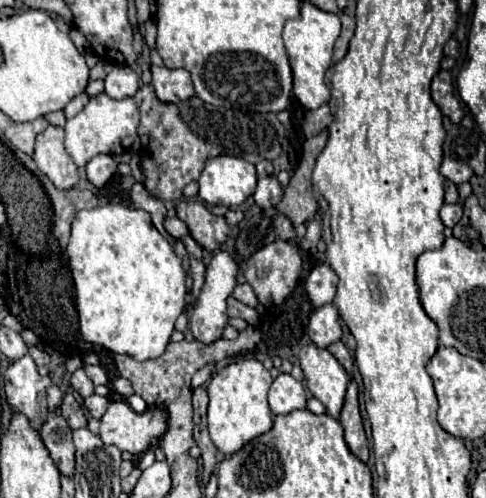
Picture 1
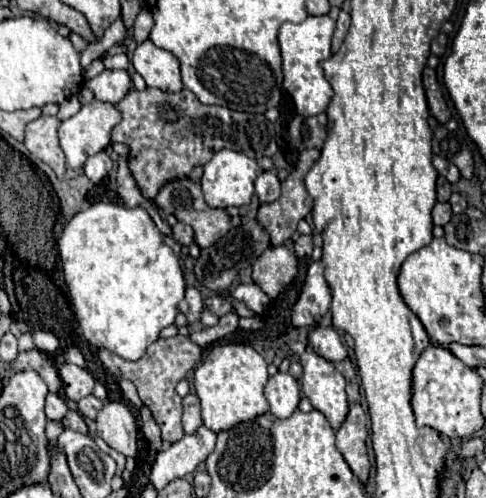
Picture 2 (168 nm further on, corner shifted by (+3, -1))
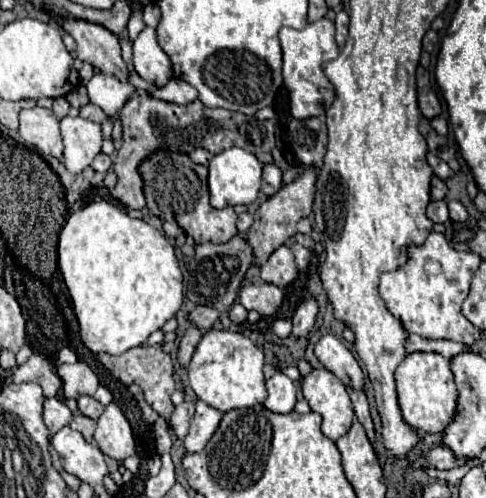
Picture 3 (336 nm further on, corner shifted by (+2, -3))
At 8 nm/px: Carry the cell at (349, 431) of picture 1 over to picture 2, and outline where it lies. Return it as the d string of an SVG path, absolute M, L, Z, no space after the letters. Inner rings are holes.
M351 404L343 426L337 430L337 450L343 454L349 468L361 482L365 482L369 476L365 422L367 422L367 418L365 418L363 408L359 404Z

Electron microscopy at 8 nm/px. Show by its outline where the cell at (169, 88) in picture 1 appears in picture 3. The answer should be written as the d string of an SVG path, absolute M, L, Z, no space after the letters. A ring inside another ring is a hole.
M144 28L138 34L138 38L134 40L132 48L134 48L134 68L136 68L136 72L144 80L148 80L156 86L164 86L170 80L172 70L170 70L170 58L164 54L164 50L158 44L156 30Z

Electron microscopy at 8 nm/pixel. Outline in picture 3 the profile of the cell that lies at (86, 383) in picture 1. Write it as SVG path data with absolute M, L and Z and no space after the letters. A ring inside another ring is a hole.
M74 362L74 364L60 364L56 368L58 376L62 378L62 392L66 398L80 398L84 394L92 396L98 388L98 378L90 370L86 362Z

